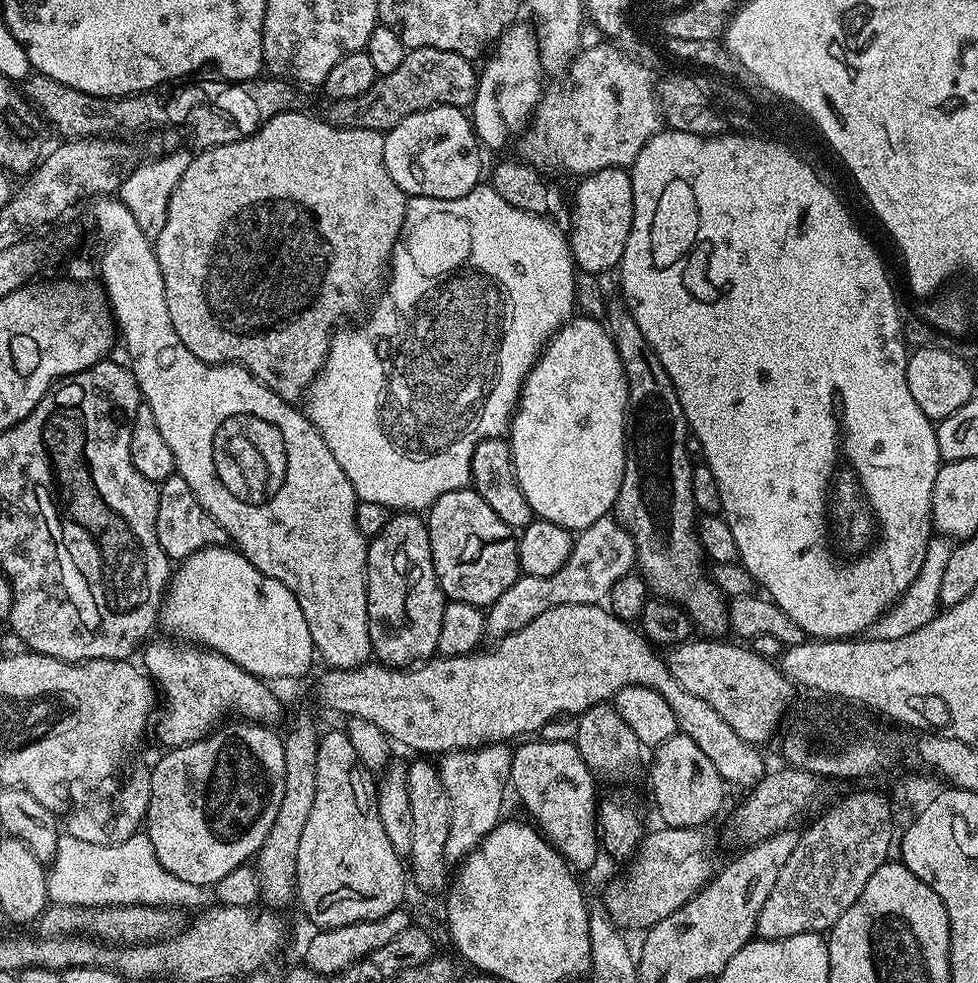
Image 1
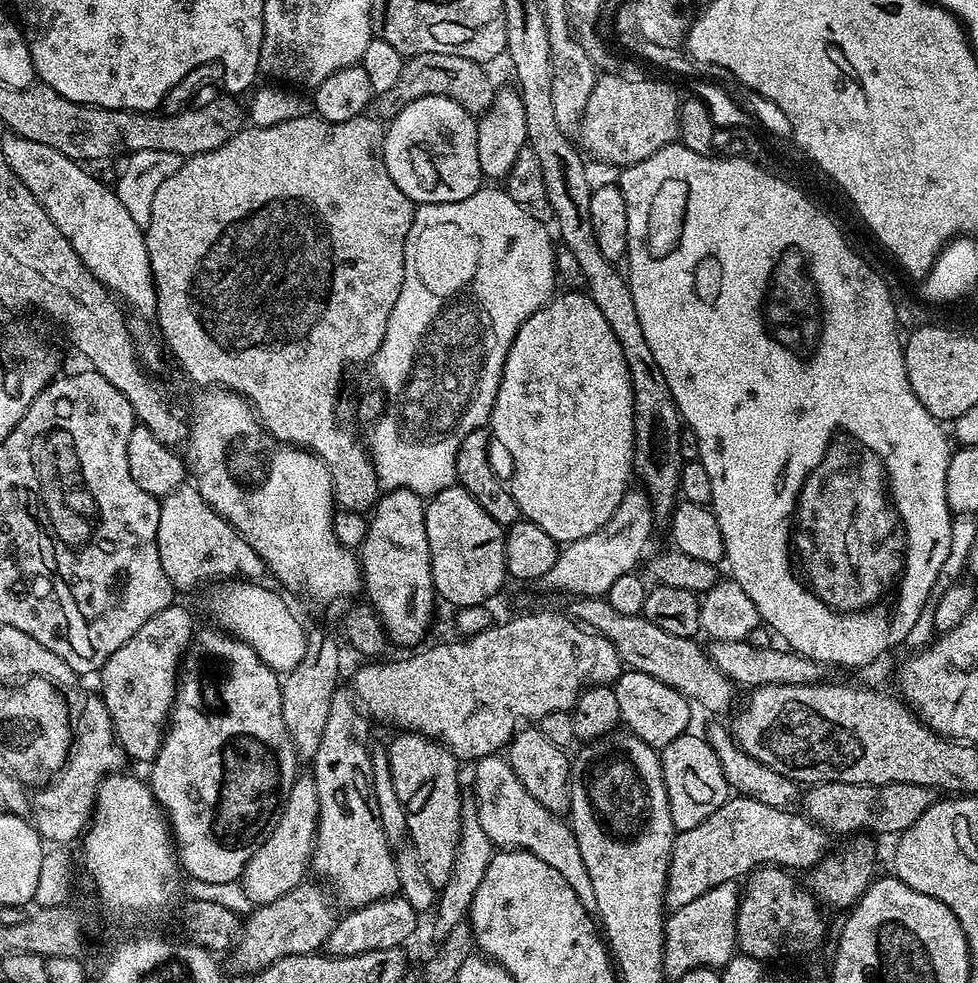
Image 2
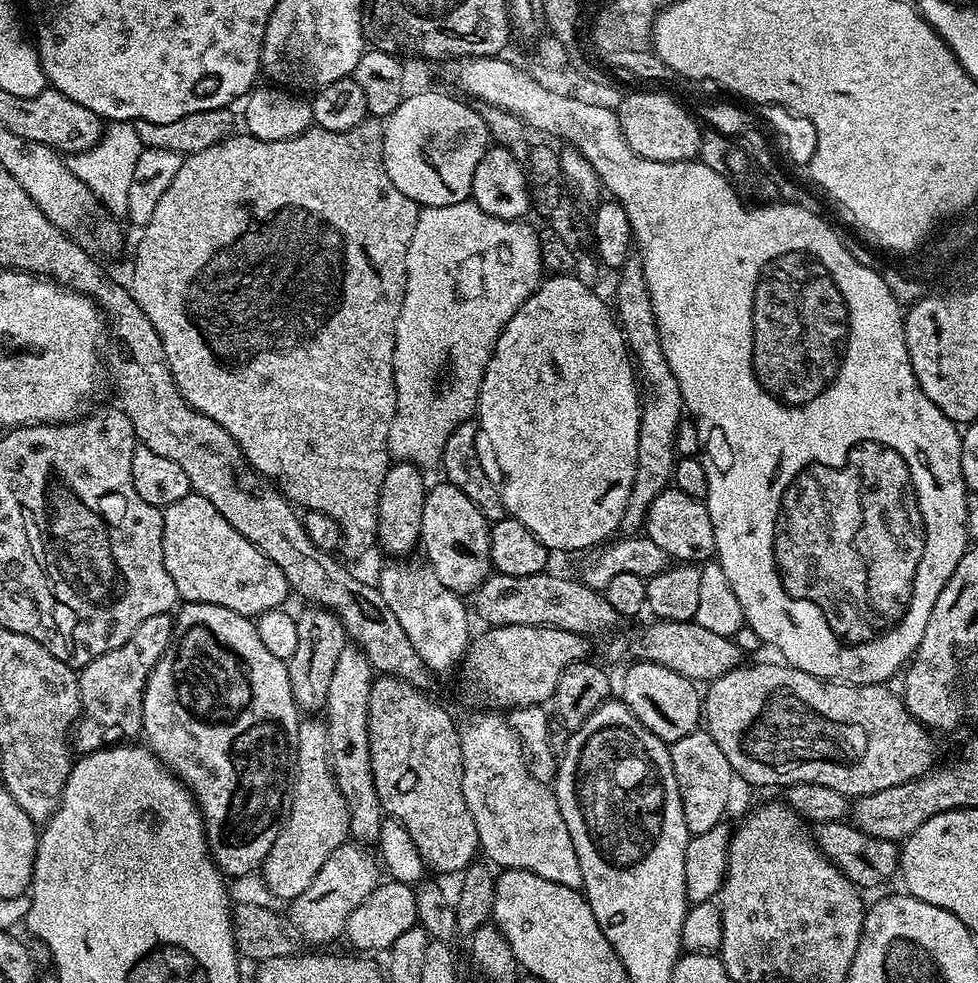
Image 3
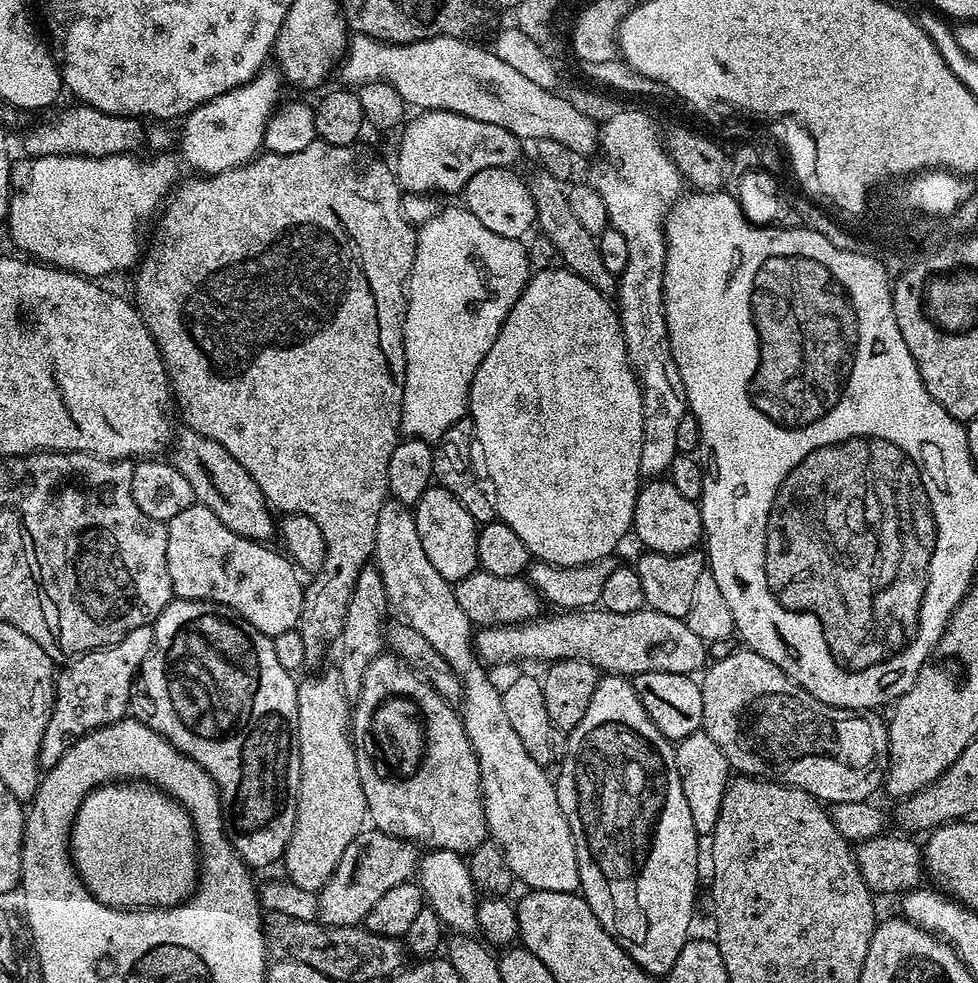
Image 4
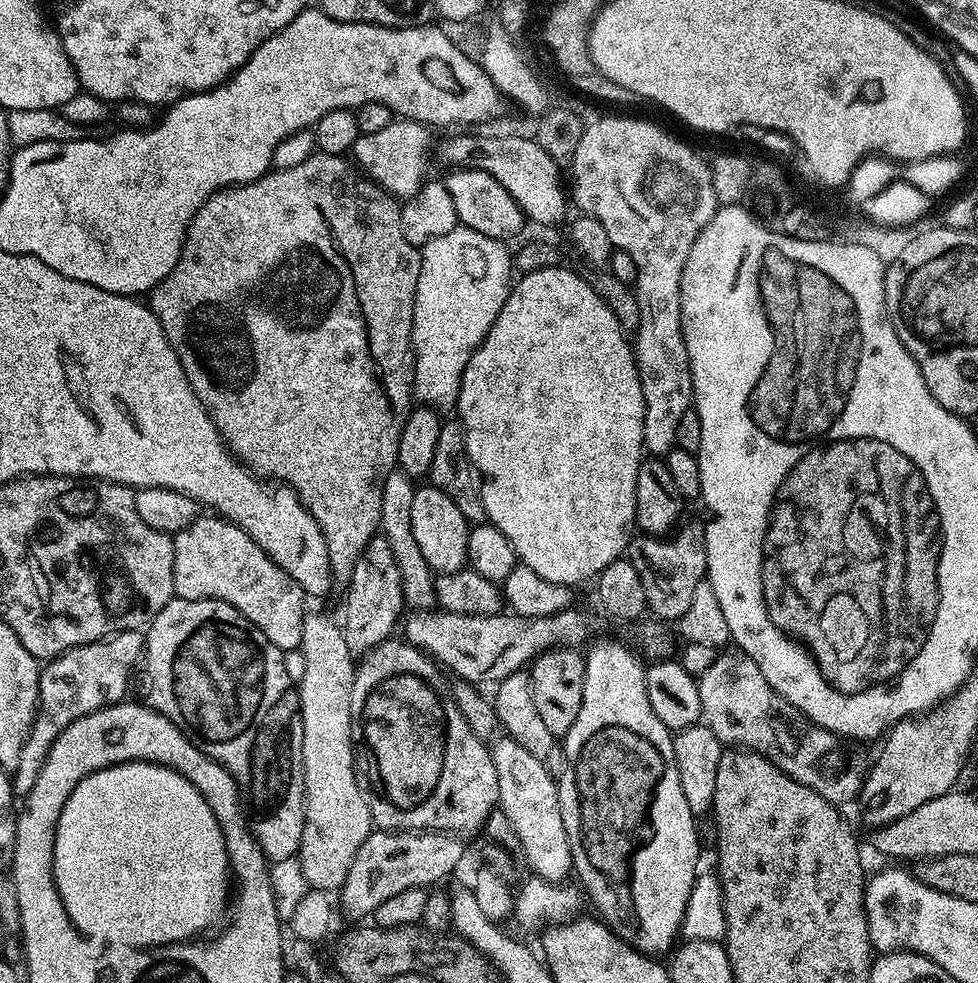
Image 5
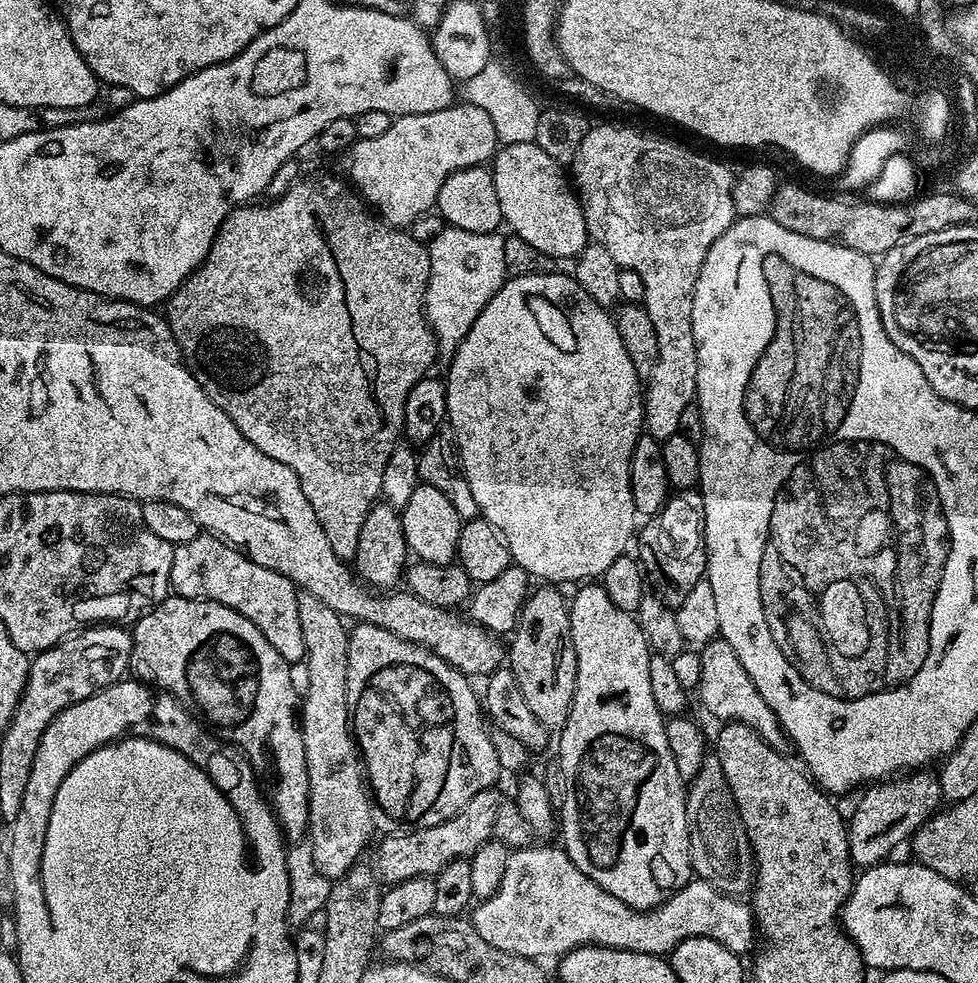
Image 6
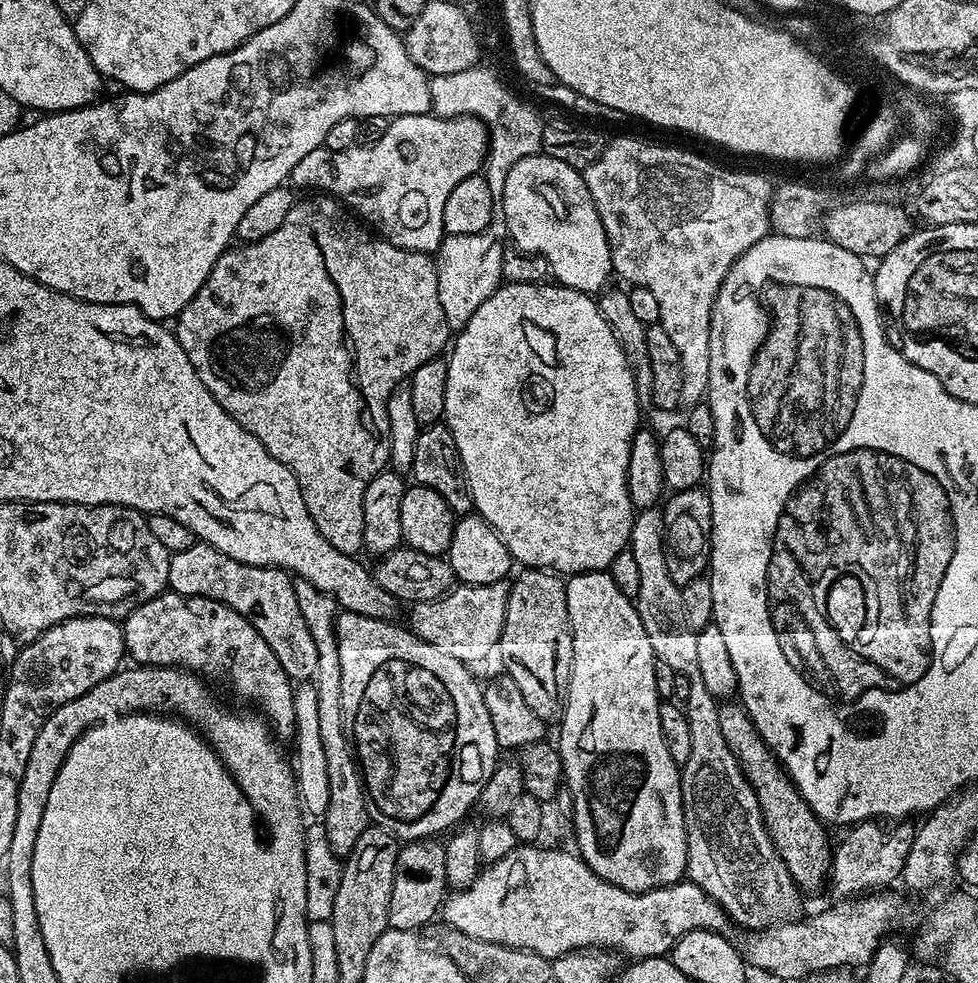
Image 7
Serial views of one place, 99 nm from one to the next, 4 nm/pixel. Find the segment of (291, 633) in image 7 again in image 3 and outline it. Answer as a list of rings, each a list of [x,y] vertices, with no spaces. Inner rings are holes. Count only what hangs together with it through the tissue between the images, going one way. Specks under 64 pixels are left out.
[[[191,491],[186,498],[178,498],[171,506],[163,509],[164,514],[164,565],[170,570],[170,578],[174,578],[177,597],[190,604],[217,604],[226,606],[238,614],[249,618],[259,618],[263,612],[275,612],[287,596],[290,589],[286,582],[286,574],[273,560],[268,560],[249,540],[242,538],[206,498]]]

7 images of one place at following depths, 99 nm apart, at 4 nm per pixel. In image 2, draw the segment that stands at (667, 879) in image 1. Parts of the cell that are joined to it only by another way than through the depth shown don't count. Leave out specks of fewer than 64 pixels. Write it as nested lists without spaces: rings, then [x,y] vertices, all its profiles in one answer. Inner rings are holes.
[[[733,795],[722,806],[718,806],[718,810],[714,810],[714,814],[706,818],[706,822],[698,822],[694,830],[676,833],[668,865],[668,891],[664,894],[664,903],[672,910],[681,908],[689,902],[694,902],[694,898],[702,898],[706,890],[731,884],[740,878],[736,876],[747,877],[761,866],[779,866],[789,870],[809,869],[829,854],[828,840],[829,833],[799,811],[762,806],[762,802],[754,802],[754,798],[749,796]]]

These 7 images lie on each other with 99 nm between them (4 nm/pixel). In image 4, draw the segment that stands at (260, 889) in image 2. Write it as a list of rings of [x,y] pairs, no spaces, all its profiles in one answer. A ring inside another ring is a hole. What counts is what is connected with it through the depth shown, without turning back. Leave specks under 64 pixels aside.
[[[339,671],[324,672],[309,680],[299,681],[298,698],[298,758],[300,759],[300,785],[298,786],[298,806],[294,831],[284,851],[282,868],[288,871],[287,879],[294,886],[319,893],[334,874],[346,846],[354,842],[358,833],[365,831],[368,803],[362,790],[362,782],[356,765],[356,749],[350,735],[350,697],[344,693]]]

